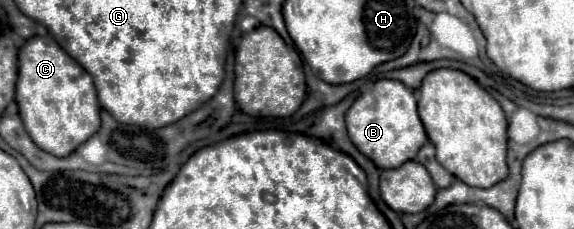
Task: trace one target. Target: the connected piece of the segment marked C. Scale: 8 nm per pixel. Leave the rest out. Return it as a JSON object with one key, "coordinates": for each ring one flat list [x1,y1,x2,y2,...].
{"coordinates":[[50,35,32,37,22,45,18,55,16,103,32,141,56,157,70,155,100,129,100,105,92,77]]}

